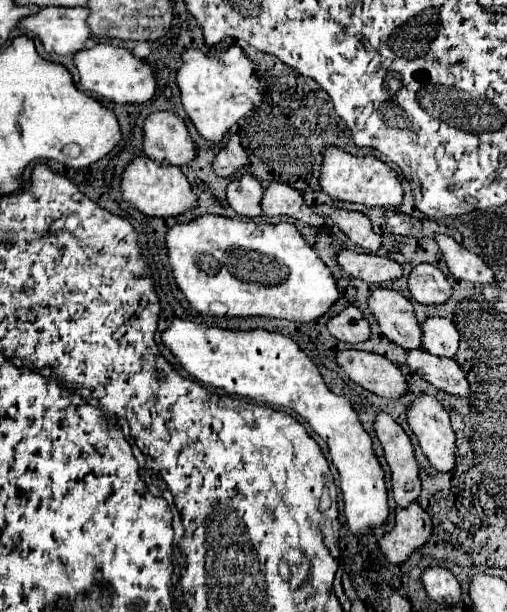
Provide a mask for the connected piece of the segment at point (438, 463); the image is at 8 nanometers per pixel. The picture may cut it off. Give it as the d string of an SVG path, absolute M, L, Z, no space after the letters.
M420 394L408 410L408 424L418 436L422 452L440 472L450 472L456 466L456 434L448 412L434 396Z

